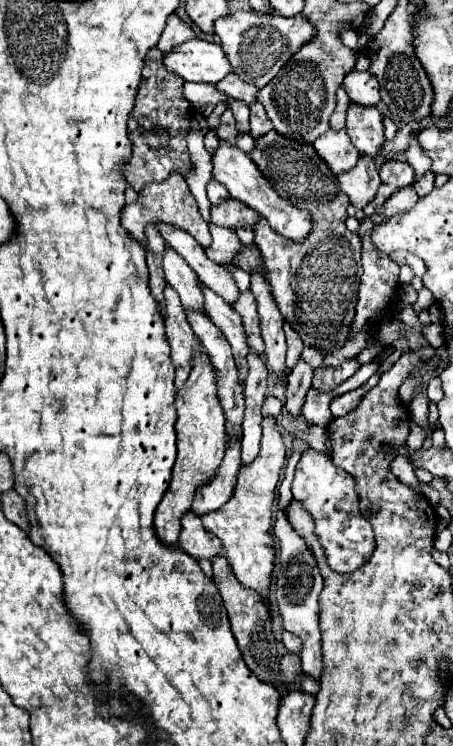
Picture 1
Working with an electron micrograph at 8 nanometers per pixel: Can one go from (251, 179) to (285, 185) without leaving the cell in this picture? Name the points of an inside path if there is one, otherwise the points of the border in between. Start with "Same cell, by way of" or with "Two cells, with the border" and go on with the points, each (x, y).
Two cells, with the border (251, 160), (257, 165), (266, 181), (269, 181), (269, 184), (277, 191), (277, 194), (292, 204)

